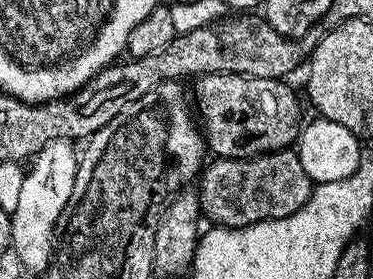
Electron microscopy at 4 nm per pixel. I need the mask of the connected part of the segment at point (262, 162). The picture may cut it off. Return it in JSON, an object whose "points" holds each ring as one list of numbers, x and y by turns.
{"points":[[293,148,281,149,278,153,264,153,261,157,224,157,212,161,209,162,208,172,201,178,202,190,197,190,196,196,201,216,205,220,207,217,215,226,224,229,243,229,261,221,287,217,303,209,308,203,312,192,312,182,308,171,304,171,304,166,300,163,297,152]]}

